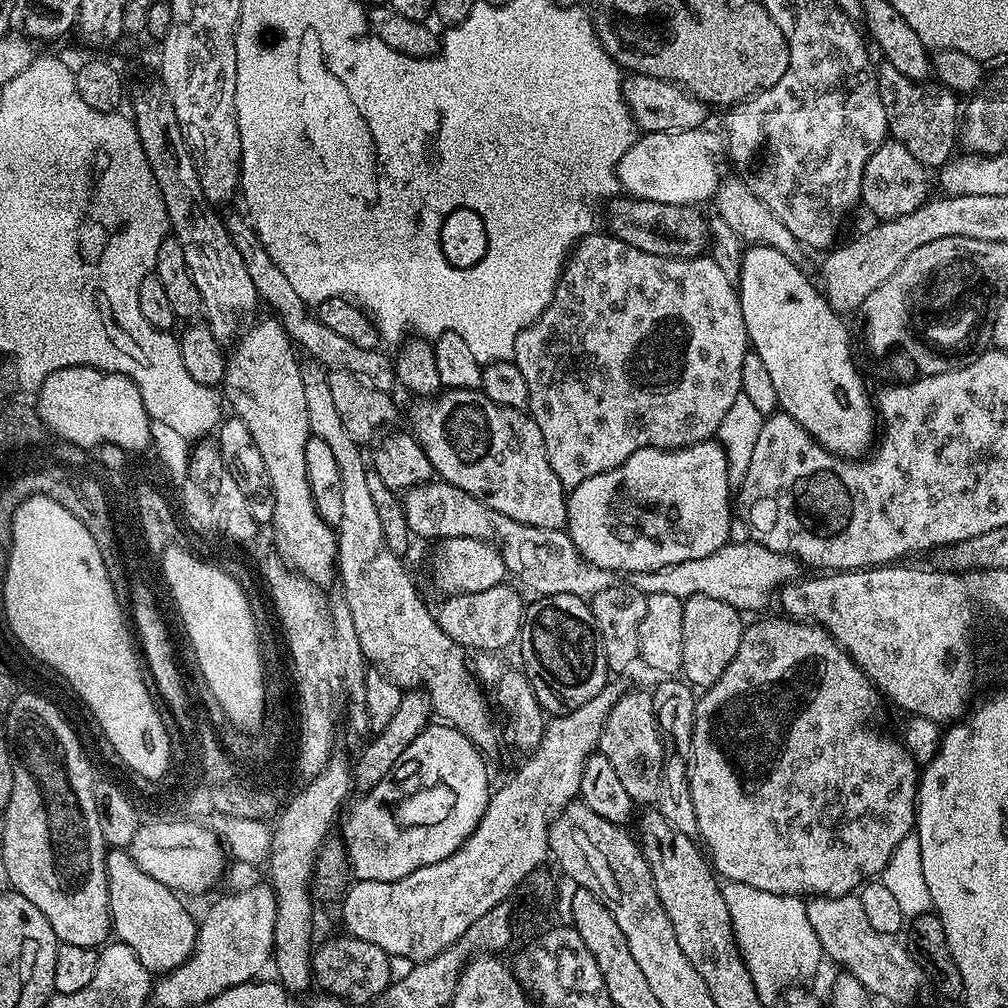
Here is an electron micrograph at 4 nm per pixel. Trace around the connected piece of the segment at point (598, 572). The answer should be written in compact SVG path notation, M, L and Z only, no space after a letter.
M427 482L403 493L402 503L406 522L413 537L446 541L449 538L478 538L491 540L499 547L504 567L512 572L537 597L554 594L574 594L591 598L598 590L606 590L614 583L613 573L594 566L574 546L567 531L559 528L539 528L514 522L498 510L490 510L466 490L443 482Z

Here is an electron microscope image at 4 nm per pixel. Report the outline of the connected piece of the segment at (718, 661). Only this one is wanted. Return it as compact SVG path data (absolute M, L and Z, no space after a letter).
M698 594L684 601L682 610L682 676L687 683L703 690L710 687L718 678L722 678L722 670L730 666L734 654L738 654L738 642L746 627L741 613L726 602L718 602L718 598L706 598L706 594Z

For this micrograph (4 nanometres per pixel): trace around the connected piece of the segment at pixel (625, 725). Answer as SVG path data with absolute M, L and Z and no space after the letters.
M628 690L618 698L618 702L614 702L604 723L598 750L606 754L606 758L610 758L622 787L626 789L626 794L630 794L630 798L637 805L652 806L659 801L666 759L663 739L665 740L662 735L662 724L656 719L651 691Z

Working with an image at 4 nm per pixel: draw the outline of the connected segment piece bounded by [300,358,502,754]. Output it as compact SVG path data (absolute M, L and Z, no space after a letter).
M308 358L300 365L302 374L302 390L306 393L306 418L308 431L311 435L322 438L326 446L334 453L338 462L338 474L342 477L342 522L335 525L336 533L336 567L338 569L338 584L344 587L342 603L350 610L350 618L354 618L354 630L358 630L358 646L362 646L362 654L369 665L384 672L402 690L422 690L428 696L433 713L441 721L457 728L481 753L496 752L502 745L502 736L498 724L492 721L493 705L486 695L485 689L478 683L470 660L467 660L466 650L460 644L455 644L440 628L433 609L424 605L416 584L410 573L404 569L404 560L386 546L386 534L382 534L382 522L378 519L378 510L370 495L366 482L366 474L370 471L369 461L364 461L362 446L350 438L346 426L342 426L342 417L334 406L334 397L330 394L328 372L318 361Z

